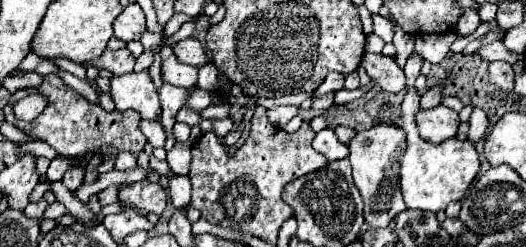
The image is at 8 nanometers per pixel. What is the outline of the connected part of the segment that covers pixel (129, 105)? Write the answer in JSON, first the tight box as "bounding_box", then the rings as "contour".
{"bounding_box":[111,71,161,121],"contour":[[[147,71],[111,77],[111,99],[115,101],[117,111],[135,109],[143,119],[151,121],[157,121],[161,115],[159,95]]]}

